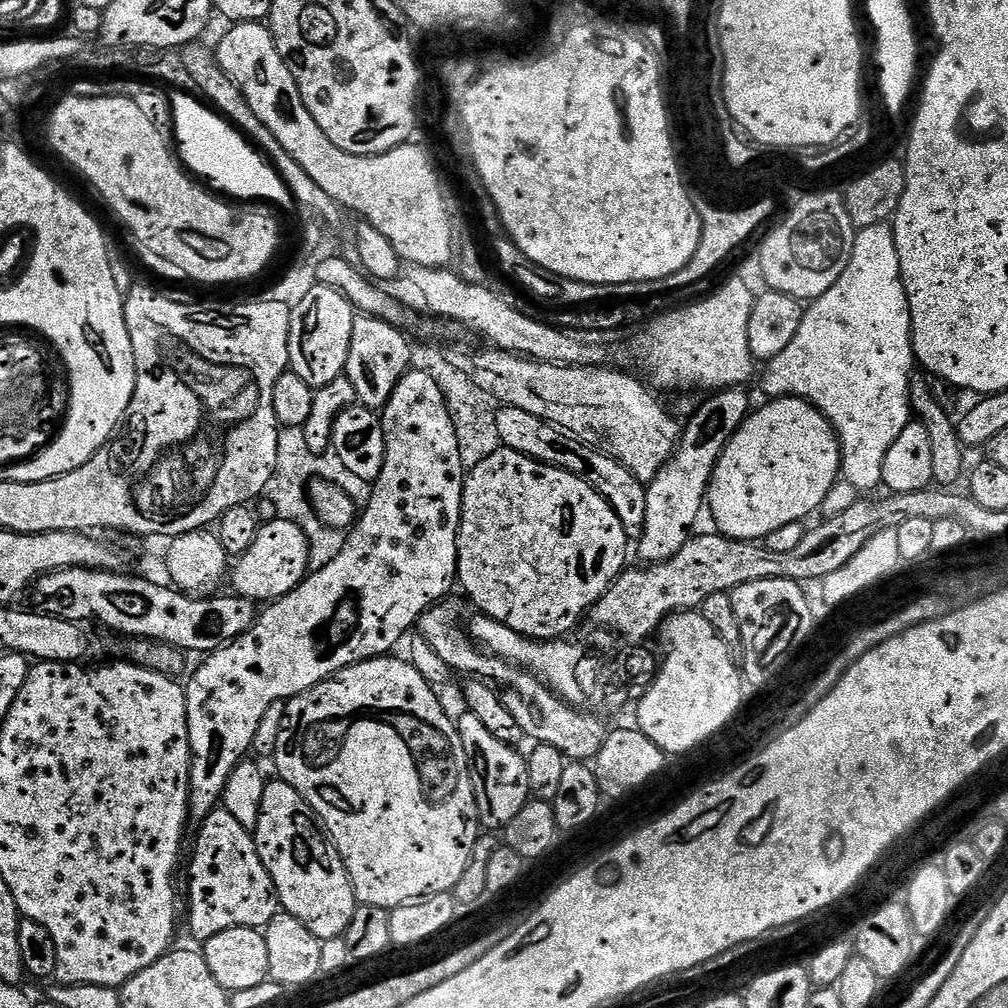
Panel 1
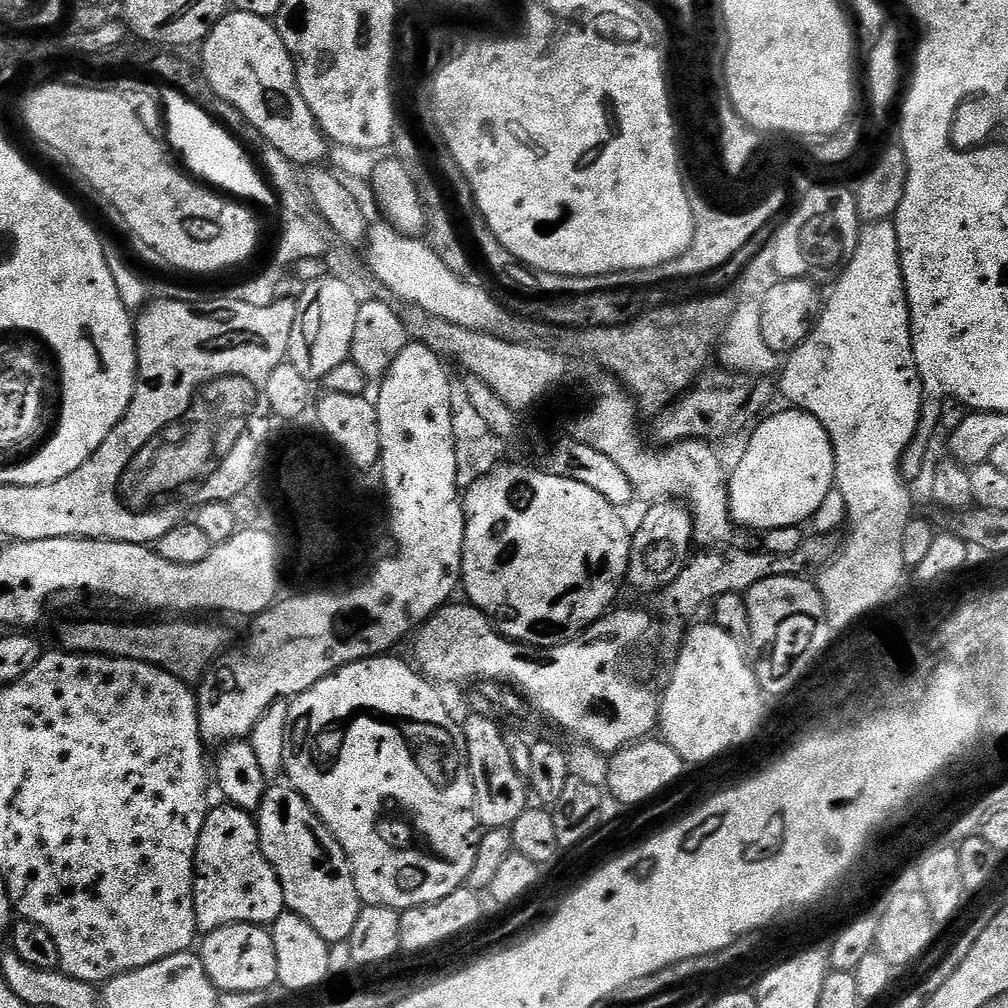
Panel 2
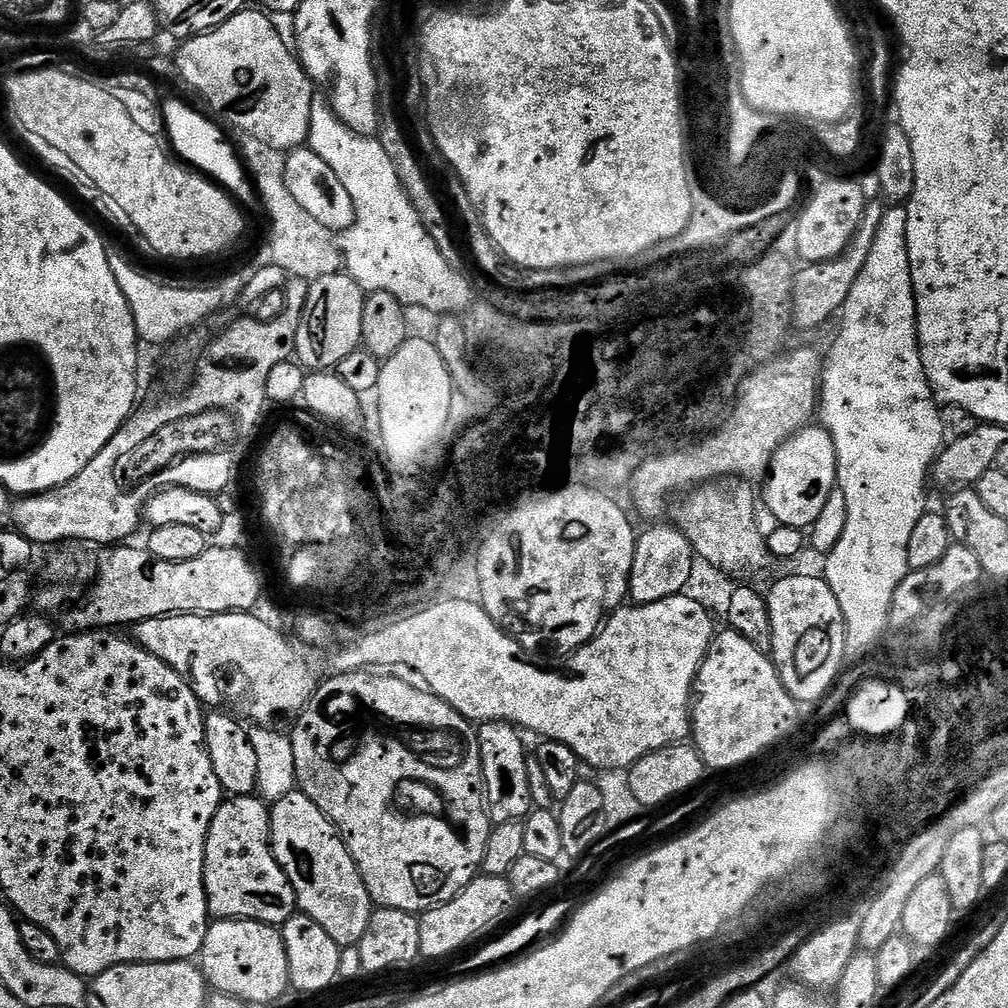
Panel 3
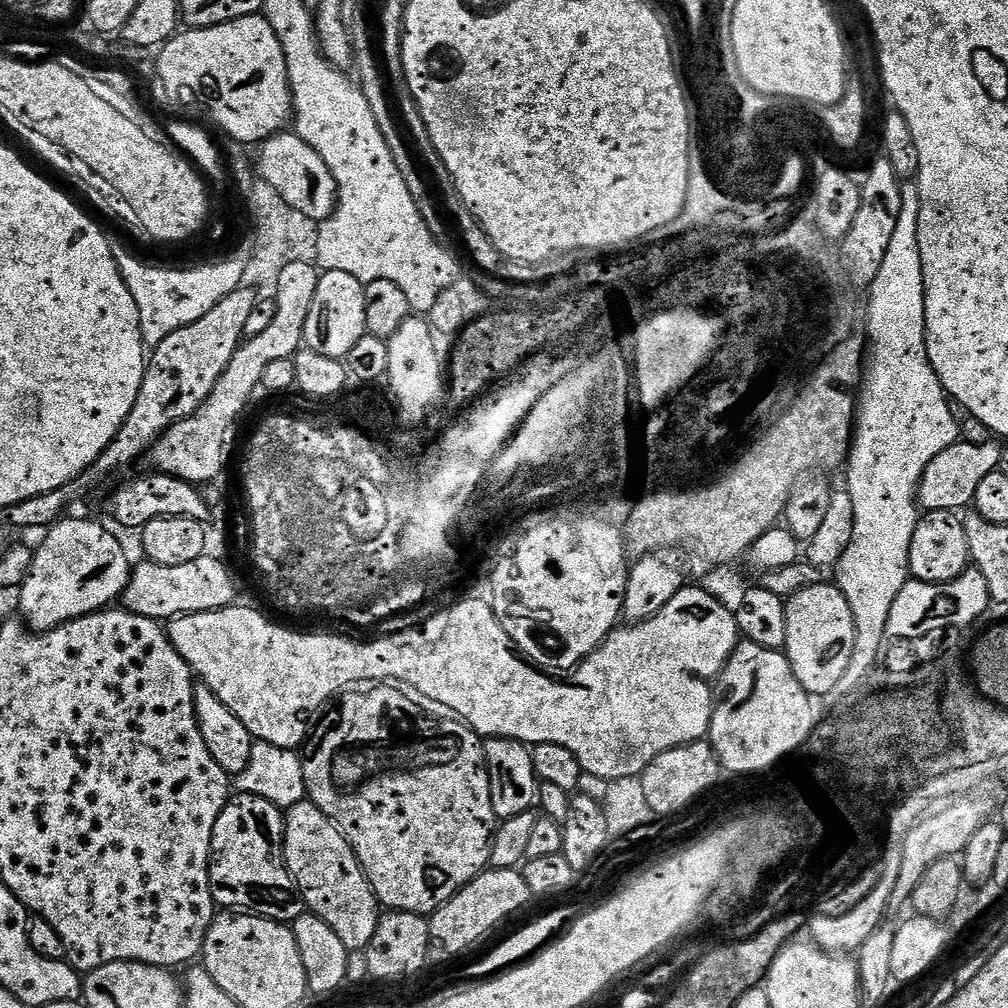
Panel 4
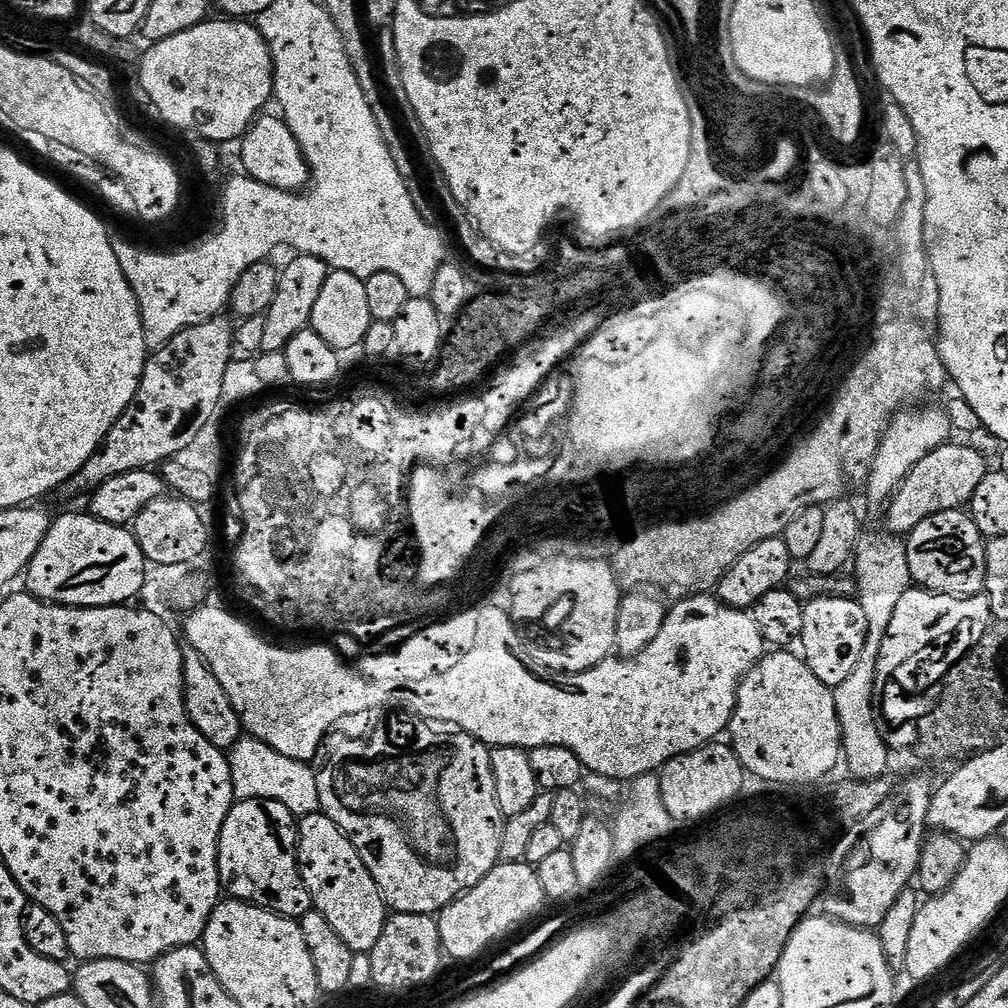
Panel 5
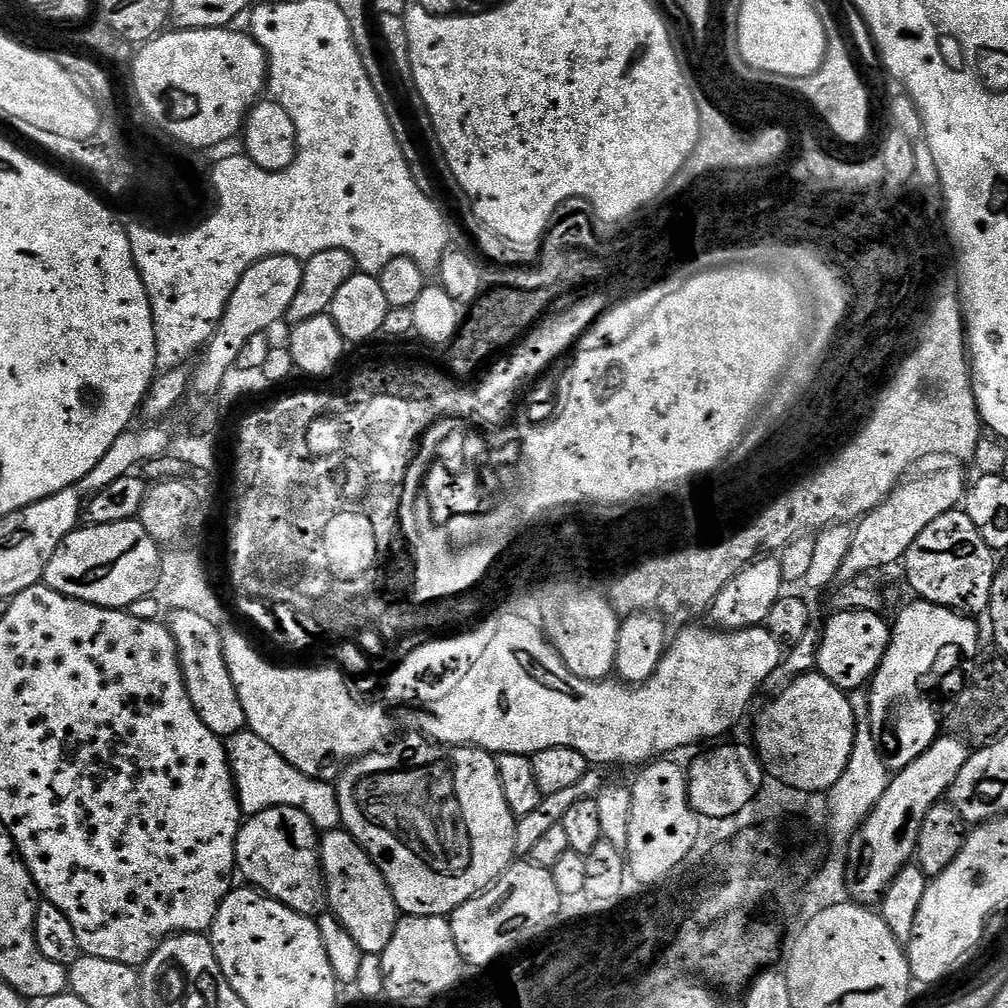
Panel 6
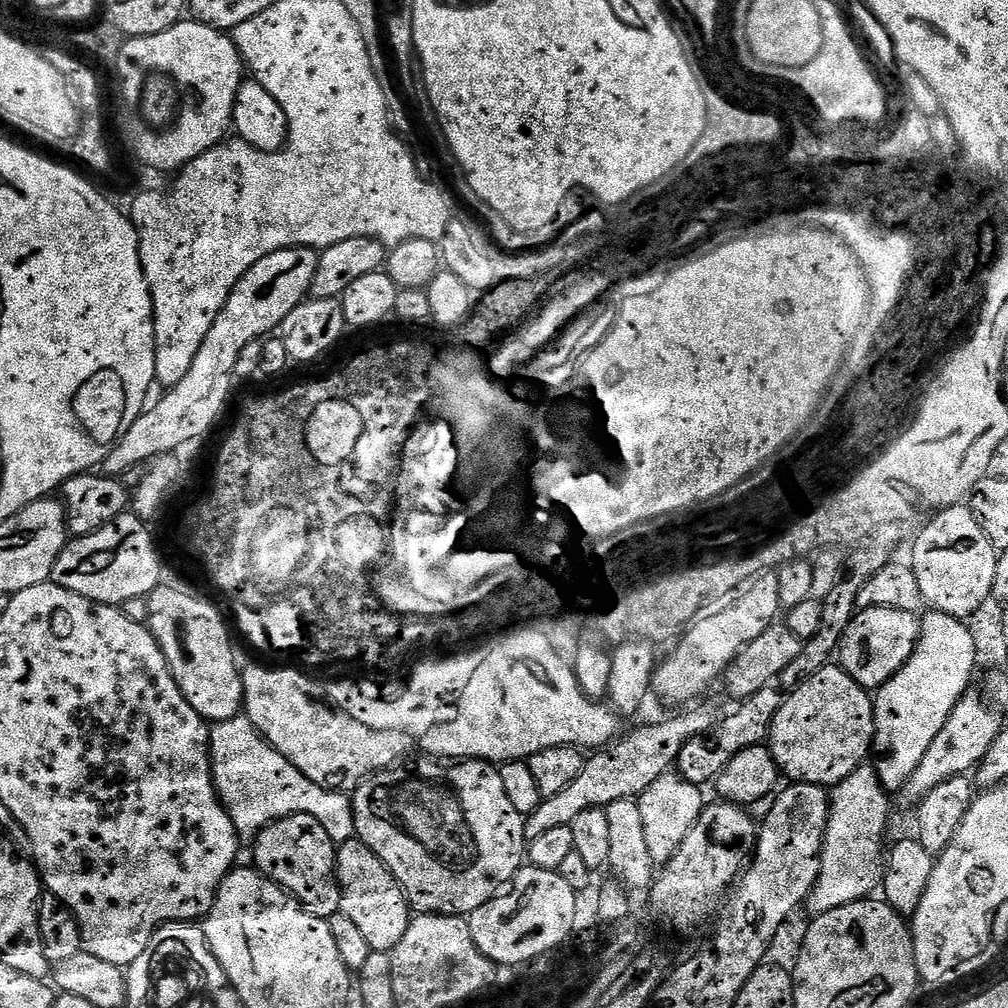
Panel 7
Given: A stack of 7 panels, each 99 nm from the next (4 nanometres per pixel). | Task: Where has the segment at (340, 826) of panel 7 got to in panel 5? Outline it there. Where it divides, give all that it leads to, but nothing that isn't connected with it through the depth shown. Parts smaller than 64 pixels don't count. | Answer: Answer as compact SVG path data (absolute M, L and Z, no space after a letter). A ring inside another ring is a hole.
M242 738L230 749L228 765L232 771L232 785L234 786L236 800L273 800L274 802L282 802L282 806L290 809L297 818L321 811L316 772L311 763L286 758L286 754L278 754L278 750L266 746L266 742L261 740Z

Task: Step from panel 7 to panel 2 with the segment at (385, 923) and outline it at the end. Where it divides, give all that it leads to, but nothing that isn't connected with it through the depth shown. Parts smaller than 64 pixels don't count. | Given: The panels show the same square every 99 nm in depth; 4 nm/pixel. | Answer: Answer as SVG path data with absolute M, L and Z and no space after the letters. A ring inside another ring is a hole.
M284 782L273 783L264 791L255 821L260 829L262 854L282 882L287 911L306 918L306 922L310 922L310 926L314 926L314 930L318 930L318 934L322 934L329 945L345 943L354 930L354 922L358 922L362 905L346 854L340 843L332 837L332 831L320 821L320 816L307 804L302 793Z

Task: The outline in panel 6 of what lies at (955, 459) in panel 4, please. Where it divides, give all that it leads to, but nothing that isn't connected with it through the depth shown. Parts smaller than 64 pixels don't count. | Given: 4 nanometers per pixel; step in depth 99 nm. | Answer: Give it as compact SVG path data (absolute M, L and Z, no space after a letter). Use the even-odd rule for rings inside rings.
M937 456L927 461L925 472L909 475L896 485L896 489L872 512L860 517L855 525L853 545L839 572L841 581L853 580L855 576L875 573L875 568L899 565L904 555L914 546L914 538L942 514L957 511L961 507L969 477L964 477L965 465L953 456Z

